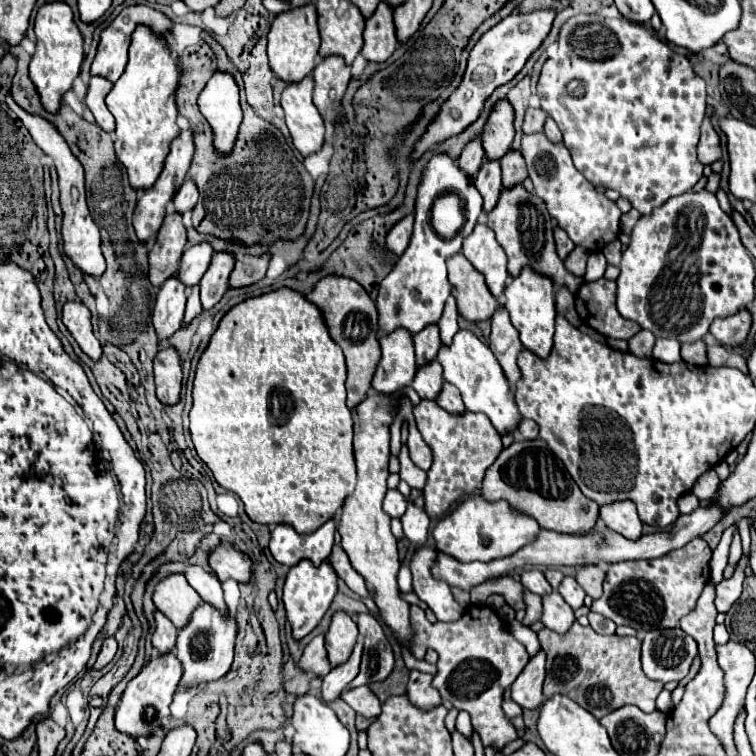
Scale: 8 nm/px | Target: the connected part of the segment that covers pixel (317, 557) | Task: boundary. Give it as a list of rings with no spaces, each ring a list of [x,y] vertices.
[[[329,520],[313,534],[297,534],[291,526],[279,524],[271,532],[269,552],[271,556],[285,566],[295,566],[301,560],[309,560],[311,564],[321,564],[329,558],[333,548],[335,522]]]

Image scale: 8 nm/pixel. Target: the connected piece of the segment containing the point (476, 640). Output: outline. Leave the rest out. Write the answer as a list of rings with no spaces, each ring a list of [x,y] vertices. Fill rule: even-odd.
[[[411,606],[411,624],[415,632],[411,654],[415,658],[423,658],[427,648],[433,648],[439,654],[433,688],[439,690],[441,698],[471,716],[473,730],[479,734],[485,748],[491,746],[501,750],[513,742],[517,732],[507,720],[501,702],[505,688],[515,682],[529,662],[529,654],[525,646],[503,628],[503,620],[489,606],[469,606],[465,616],[457,622],[431,624],[419,606]]]

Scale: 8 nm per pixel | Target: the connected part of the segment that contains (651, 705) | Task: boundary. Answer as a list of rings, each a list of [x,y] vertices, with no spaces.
[[[575,622],[565,634],[557,634],[549,628],[539,630],[539,642],[547,652],[547,678],[543,686],[547,698],[565,694],[597,720],[627,704],[635,704],[645,712],[655,710],[655,700],[663,690],[663,684],[653,682],[643,674],[639,660],[641,642],[637,638],[617,634],[601,636],[591,626]]]

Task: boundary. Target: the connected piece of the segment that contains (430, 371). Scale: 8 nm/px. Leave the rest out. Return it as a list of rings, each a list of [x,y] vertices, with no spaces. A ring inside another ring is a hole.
[[[433,360],[431,364],[425,364],[417,370],[415,380],[411,384],[411,388],[419,394],[419,398],[423,400],[435,400],[437,394],[443,388],[443,368],[437,360]]]

